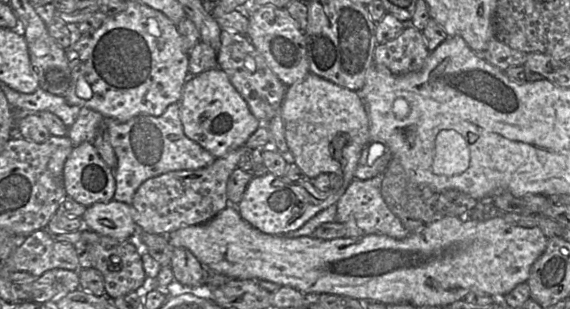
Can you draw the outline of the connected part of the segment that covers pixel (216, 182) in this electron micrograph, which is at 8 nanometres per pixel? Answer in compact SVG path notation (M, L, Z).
M245 145L197 170L171 171L144 181L136 190L132 203L132 216L138 230L168 235L178 229L204 224L229 205L227 181L237 168L243 155L249 154Z

